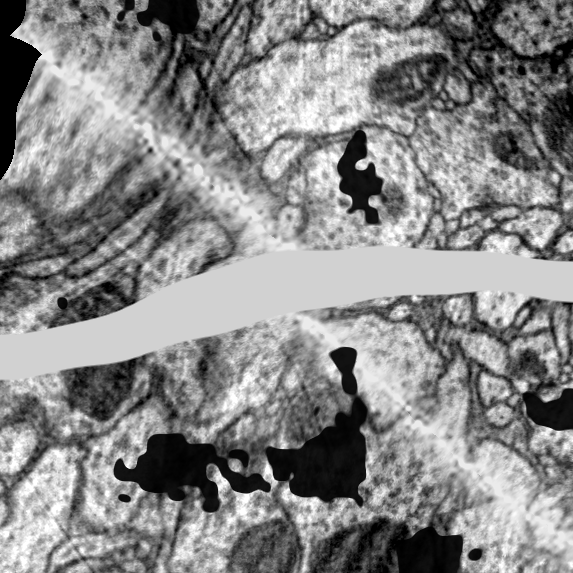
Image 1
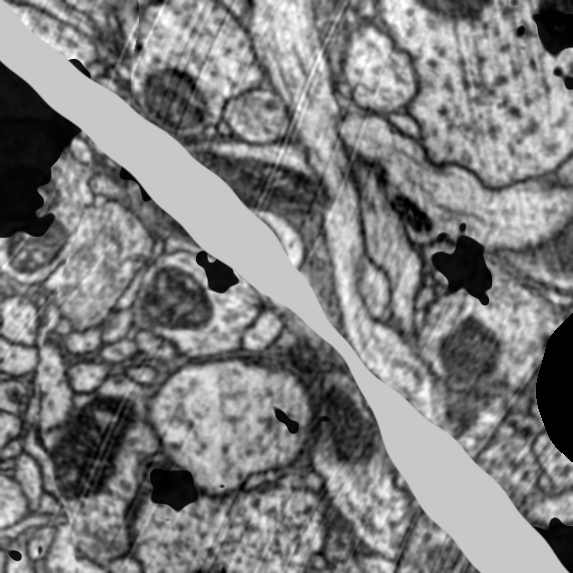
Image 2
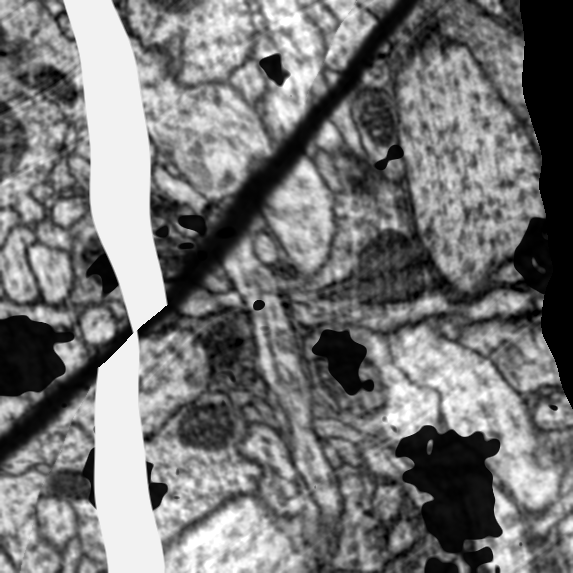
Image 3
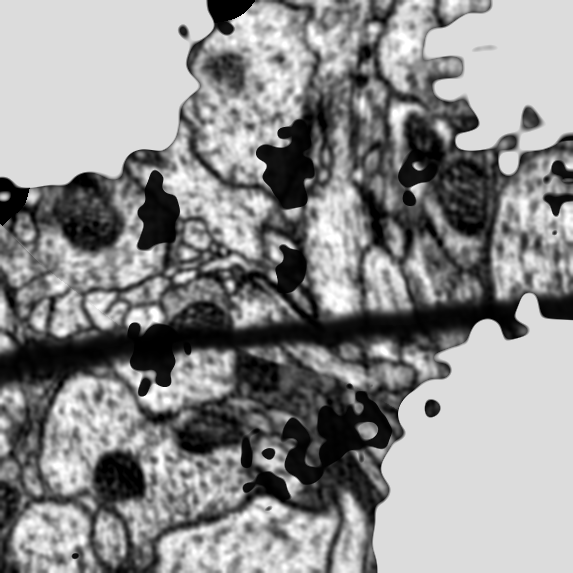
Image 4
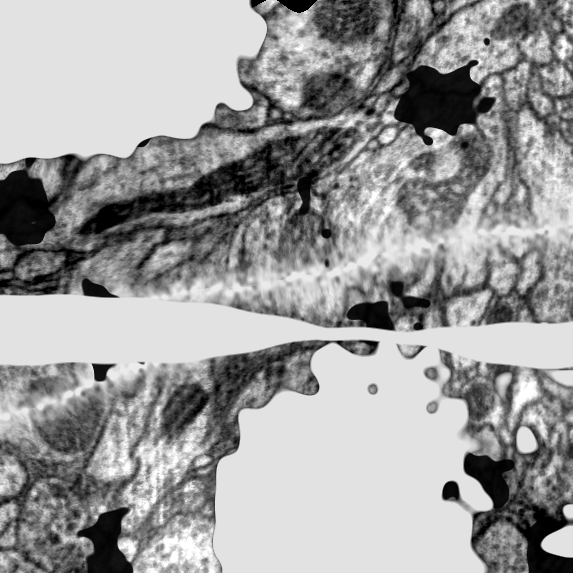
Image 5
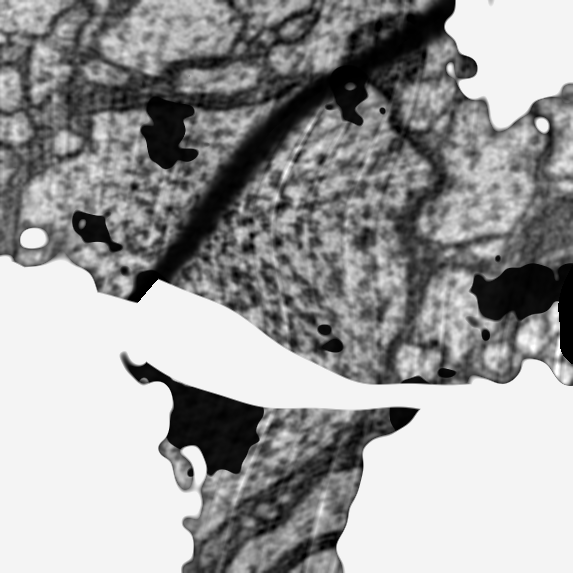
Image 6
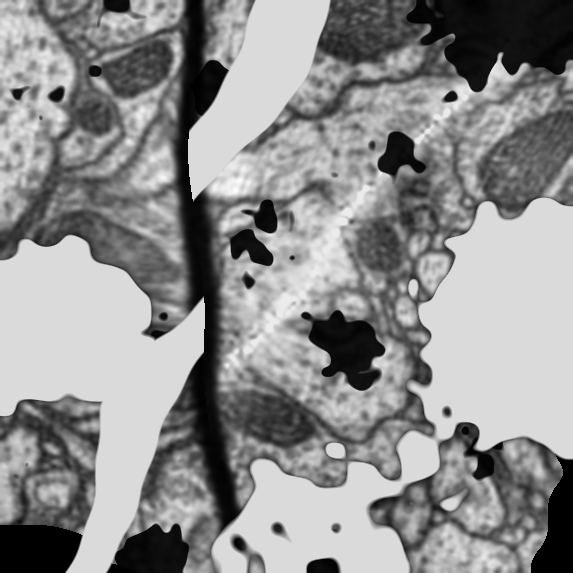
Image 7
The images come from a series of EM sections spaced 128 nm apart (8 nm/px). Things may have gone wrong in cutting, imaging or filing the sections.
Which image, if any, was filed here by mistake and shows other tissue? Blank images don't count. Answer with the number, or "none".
6

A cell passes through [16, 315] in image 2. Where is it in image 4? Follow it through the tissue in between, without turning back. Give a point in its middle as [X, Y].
[67, 318]

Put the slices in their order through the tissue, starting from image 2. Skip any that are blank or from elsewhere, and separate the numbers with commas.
2, 5, 1, 7, 3, 4

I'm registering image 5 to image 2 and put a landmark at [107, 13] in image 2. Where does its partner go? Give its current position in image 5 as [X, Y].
[390, 38]

